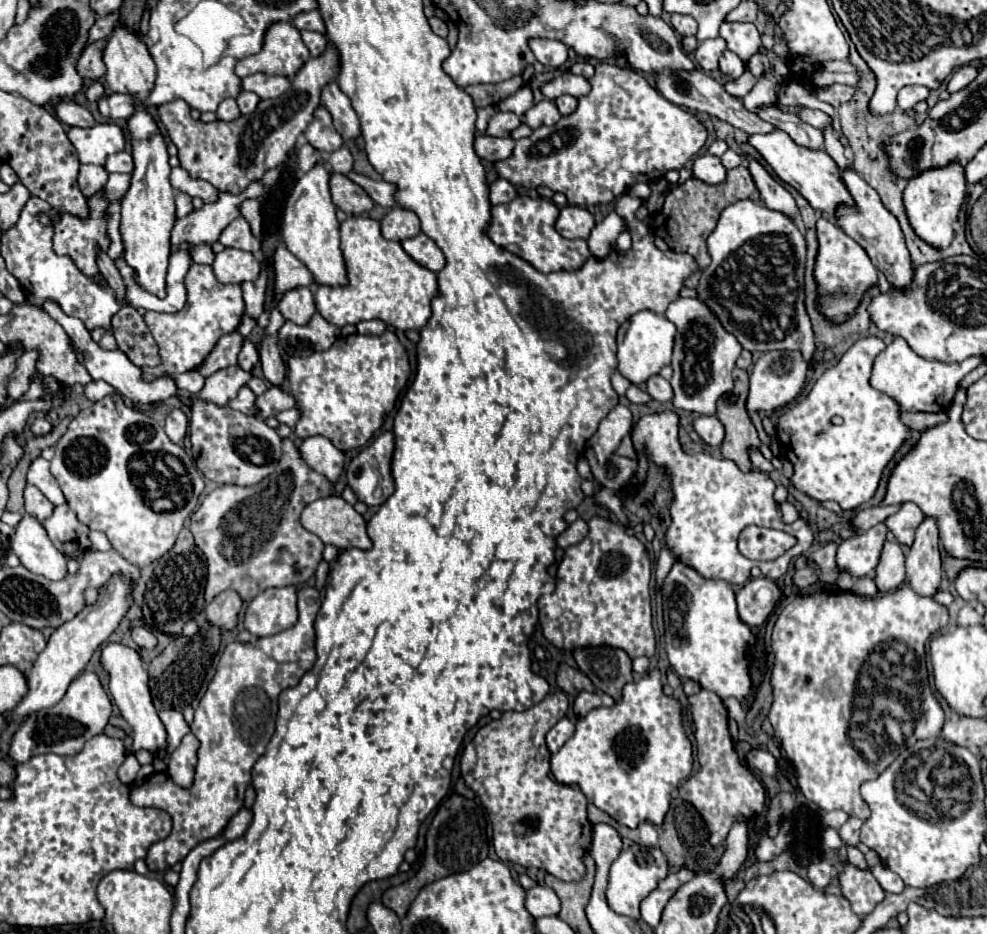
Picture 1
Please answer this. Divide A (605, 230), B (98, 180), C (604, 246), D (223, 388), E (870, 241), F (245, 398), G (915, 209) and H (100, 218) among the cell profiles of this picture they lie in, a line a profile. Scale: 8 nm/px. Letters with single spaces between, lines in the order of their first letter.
A C
B
D
E
F
G
H

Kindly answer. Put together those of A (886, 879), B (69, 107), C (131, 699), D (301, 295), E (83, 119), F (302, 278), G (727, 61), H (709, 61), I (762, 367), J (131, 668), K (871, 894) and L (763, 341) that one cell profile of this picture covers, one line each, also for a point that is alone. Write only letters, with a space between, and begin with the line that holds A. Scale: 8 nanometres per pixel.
A
B E
C J
D
F
G
H
I
K
L

